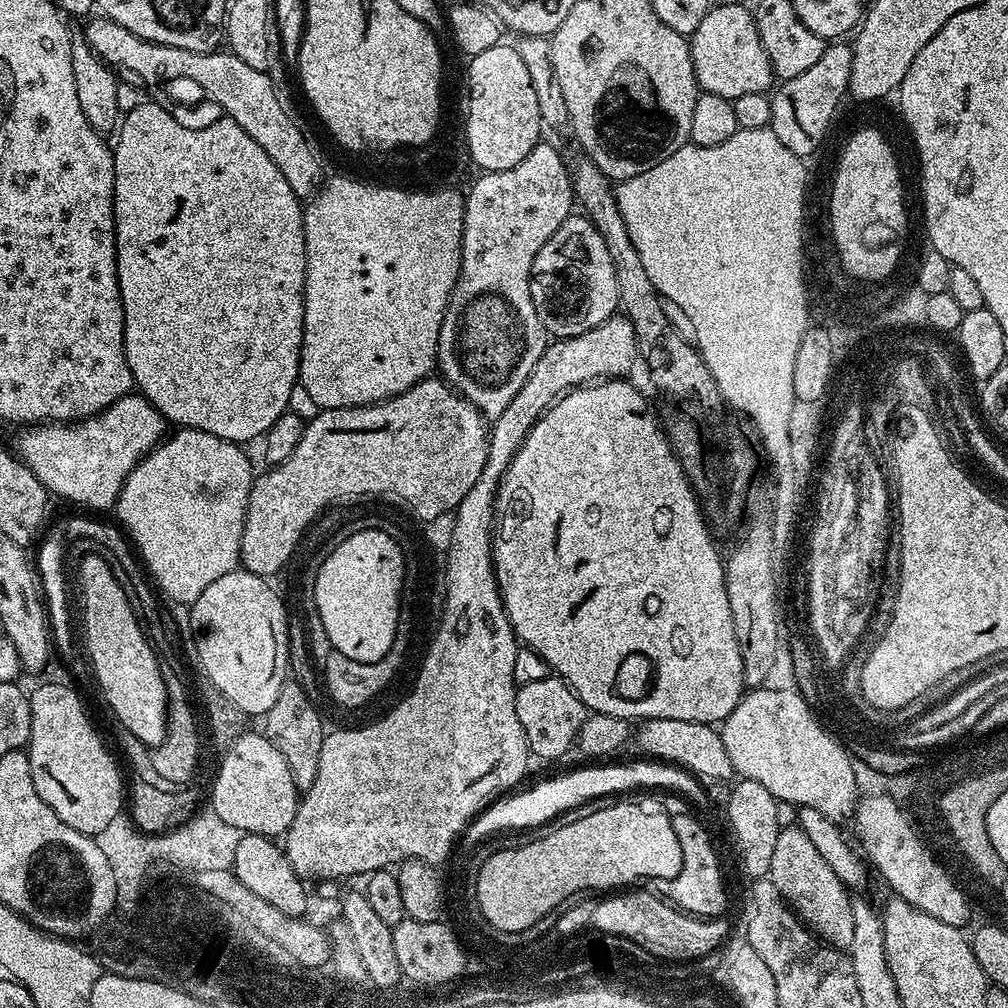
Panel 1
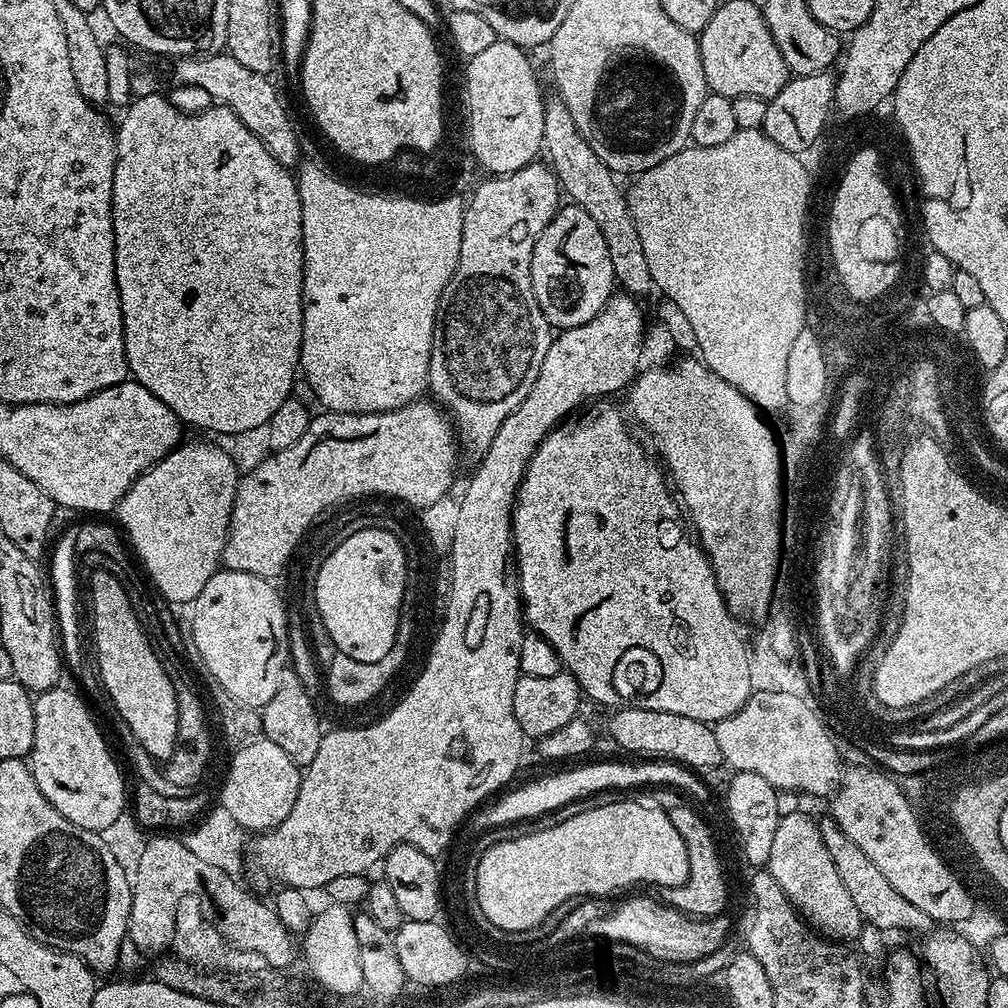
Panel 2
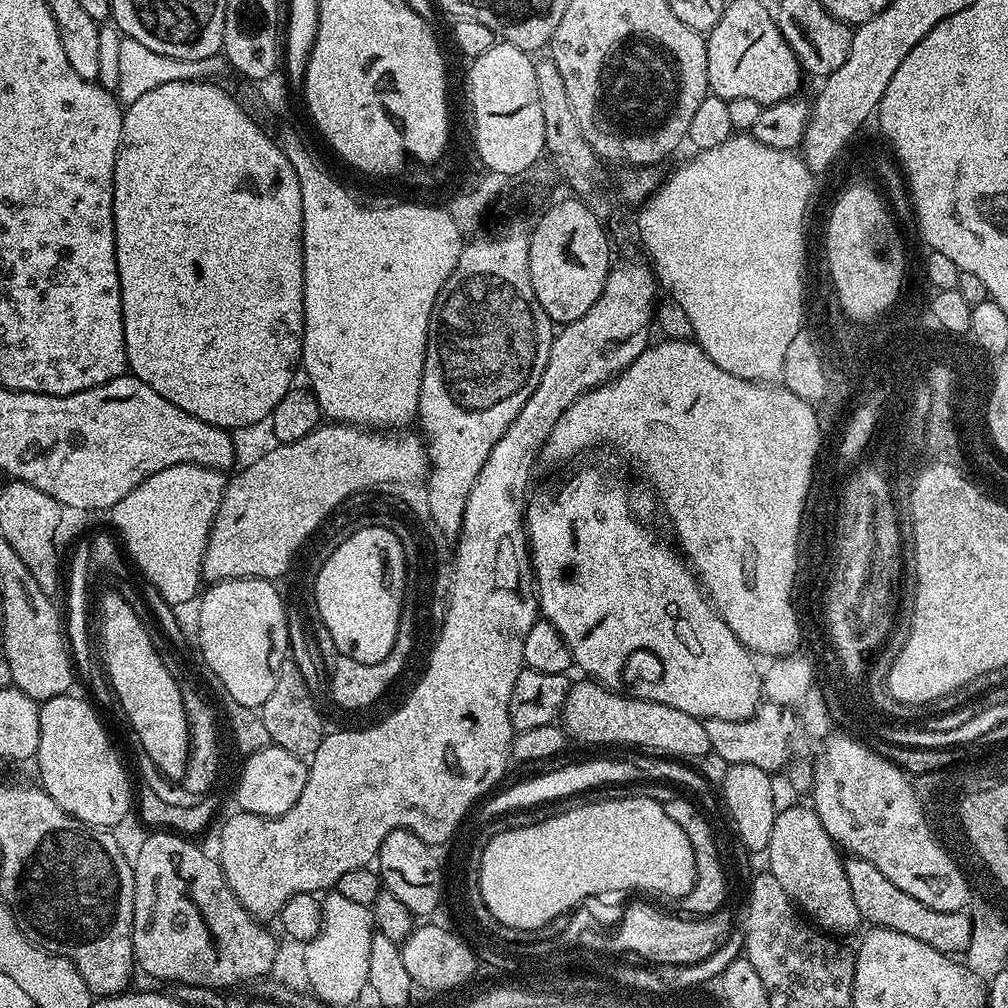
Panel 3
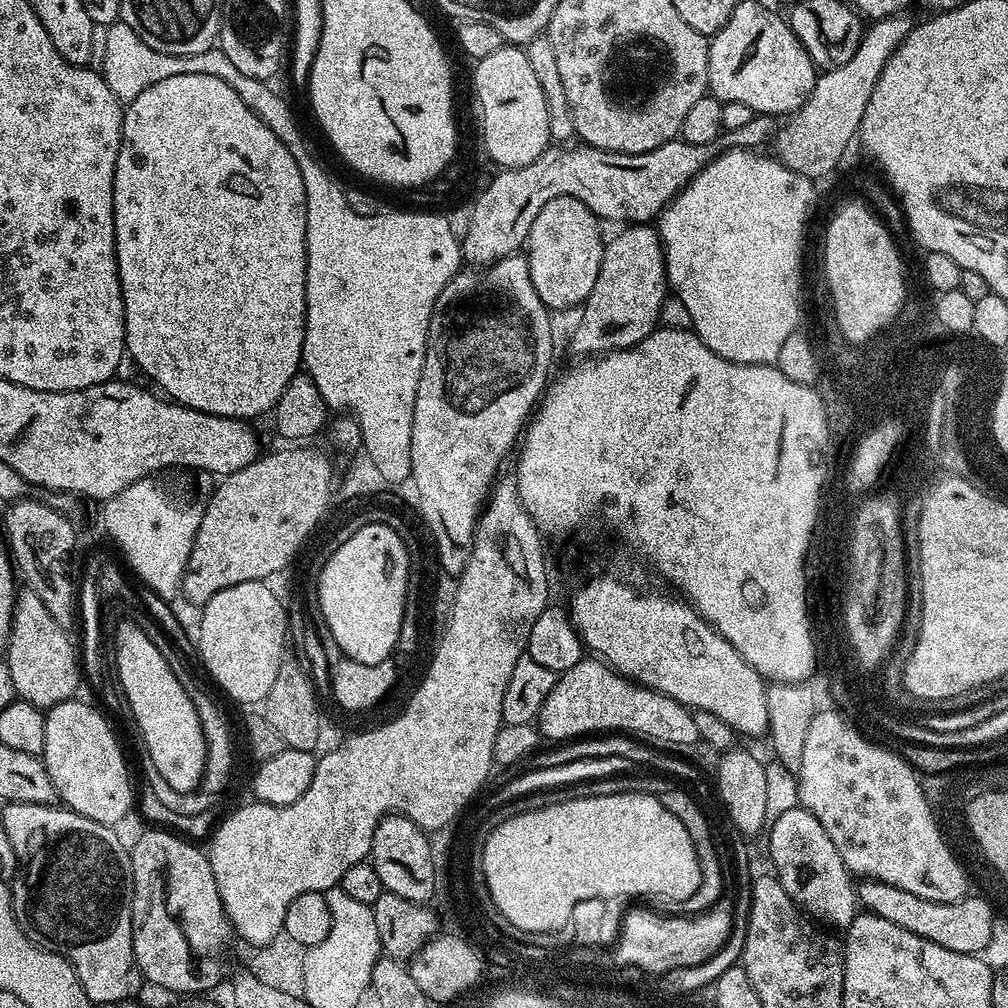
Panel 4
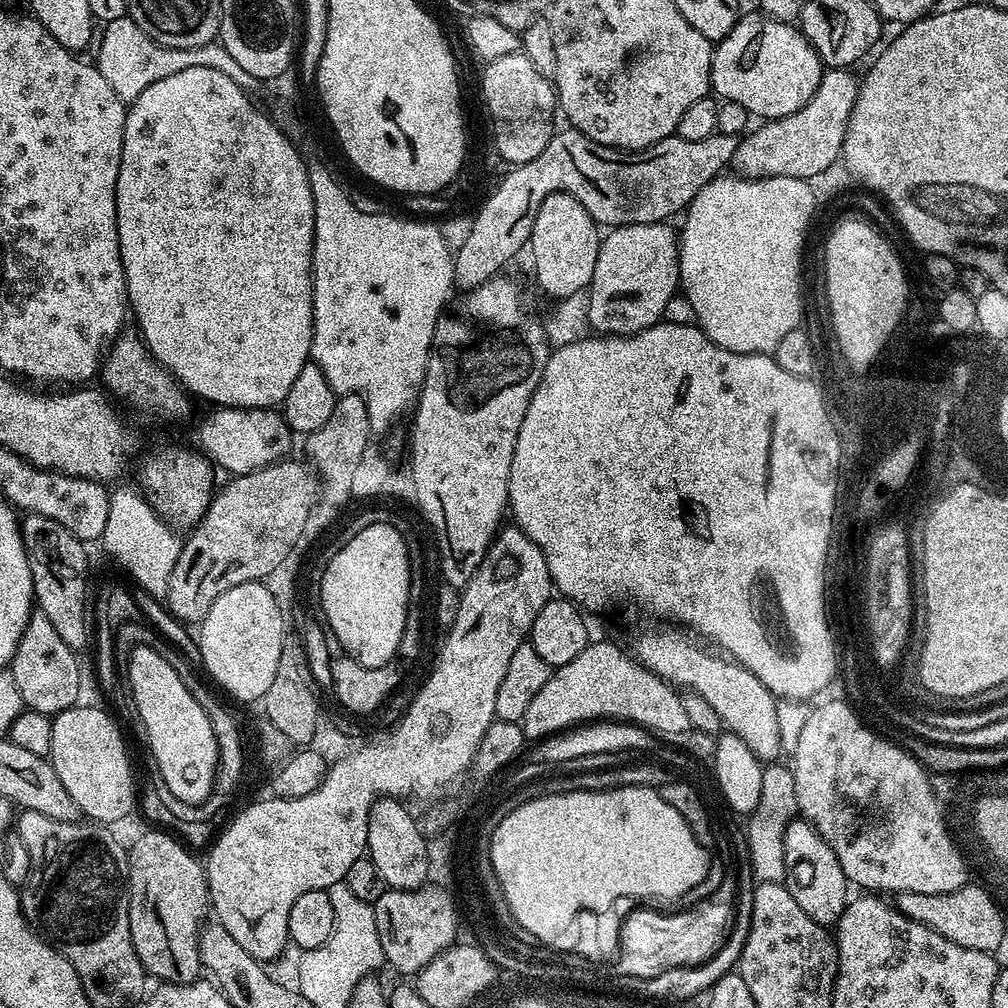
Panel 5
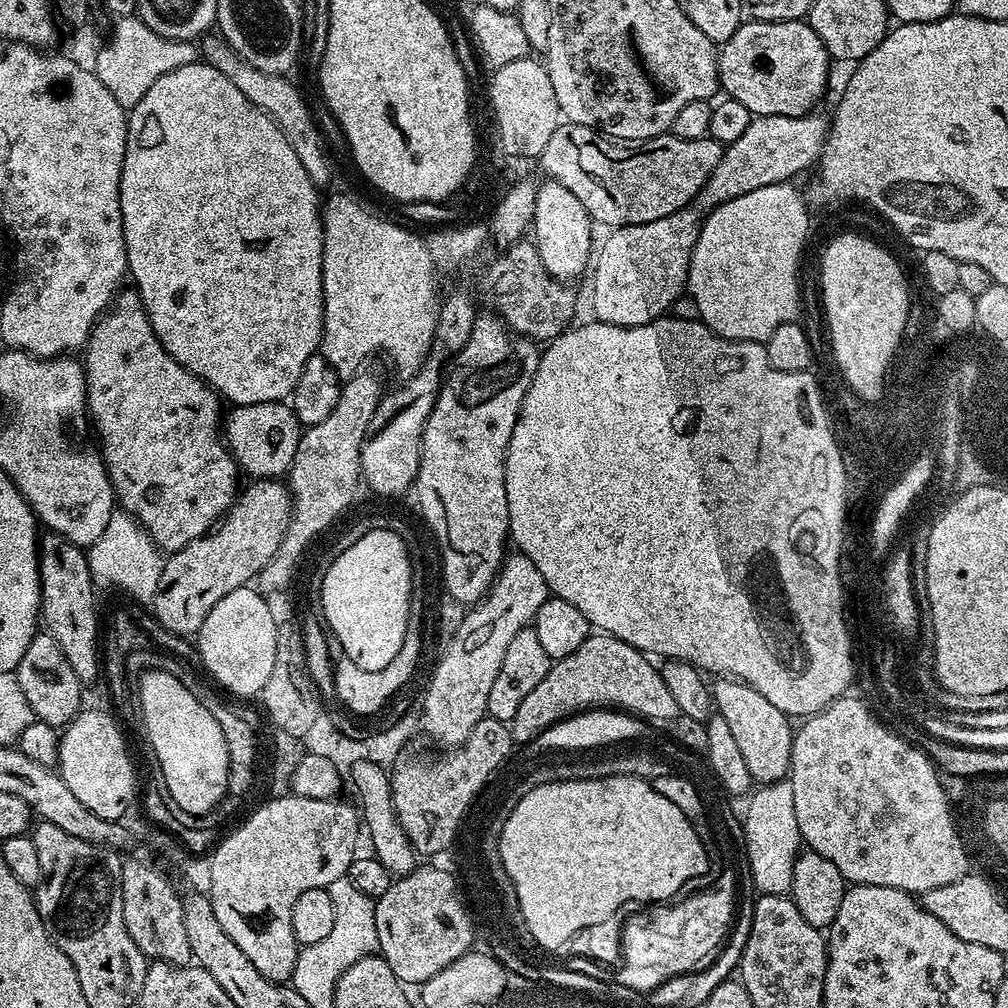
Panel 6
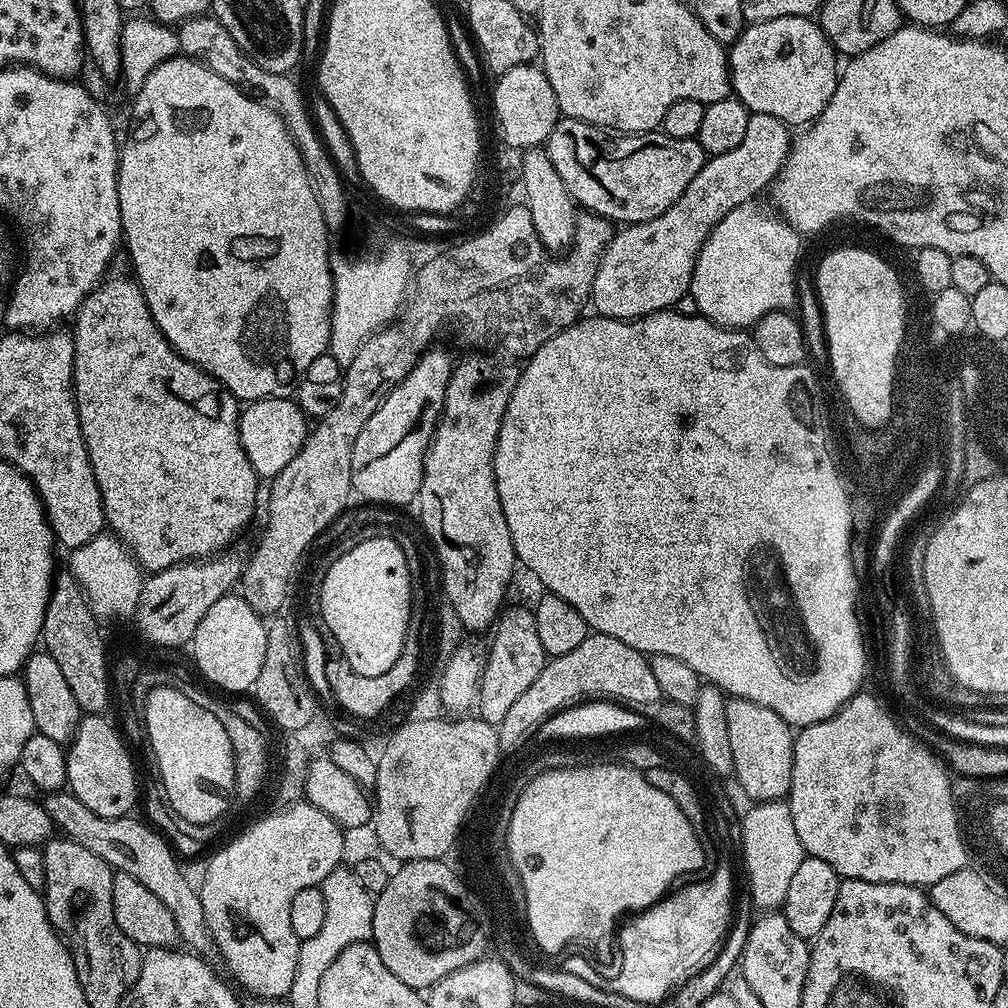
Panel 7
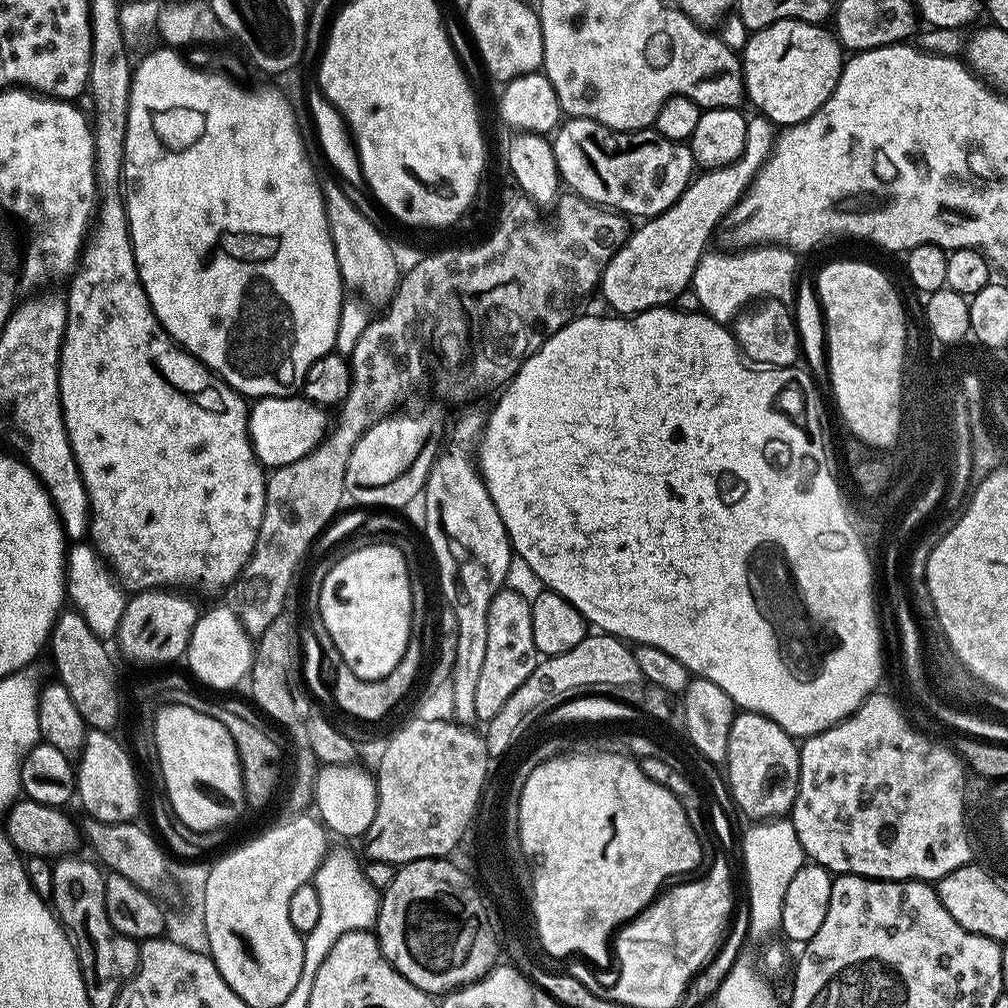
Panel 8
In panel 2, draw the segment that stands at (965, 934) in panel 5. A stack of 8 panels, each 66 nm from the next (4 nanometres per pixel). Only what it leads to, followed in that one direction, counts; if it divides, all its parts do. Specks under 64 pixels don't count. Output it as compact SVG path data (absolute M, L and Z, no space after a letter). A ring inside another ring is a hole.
M824 814L824 817L819 817L818 823L822 842L826 844L826 851L830 854L834 867L838 869L838 878L842 878L842 886L846 886L854 906L858 906L858 914L863 918L865 925L872 925L884 934L890 934L890 932L924 932L923 934L928 934L933 931L934 922L930 917L922 914L922 910L918 910L918 906L914 906L906 898L902 898L902 894L898 894L898 890L894 890L894 886L890 886L890 882L886 882L886 878L879 872L878 866L874 866L874 862L870 862L870 858L866 858L866 854L862 854L862 850L858 850L858 846L854 846L854 842L850 842L850 838L846 838L846 834L842 834L842 830L831 815Z

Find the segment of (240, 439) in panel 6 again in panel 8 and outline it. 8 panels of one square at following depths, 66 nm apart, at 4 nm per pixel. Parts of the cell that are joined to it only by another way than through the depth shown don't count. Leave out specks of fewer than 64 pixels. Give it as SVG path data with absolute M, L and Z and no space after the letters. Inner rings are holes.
M260 398L251 405L248 430L254 454L265 466L279 466L298 462L300 456L310 454L326 435L323 407L303 398Z

